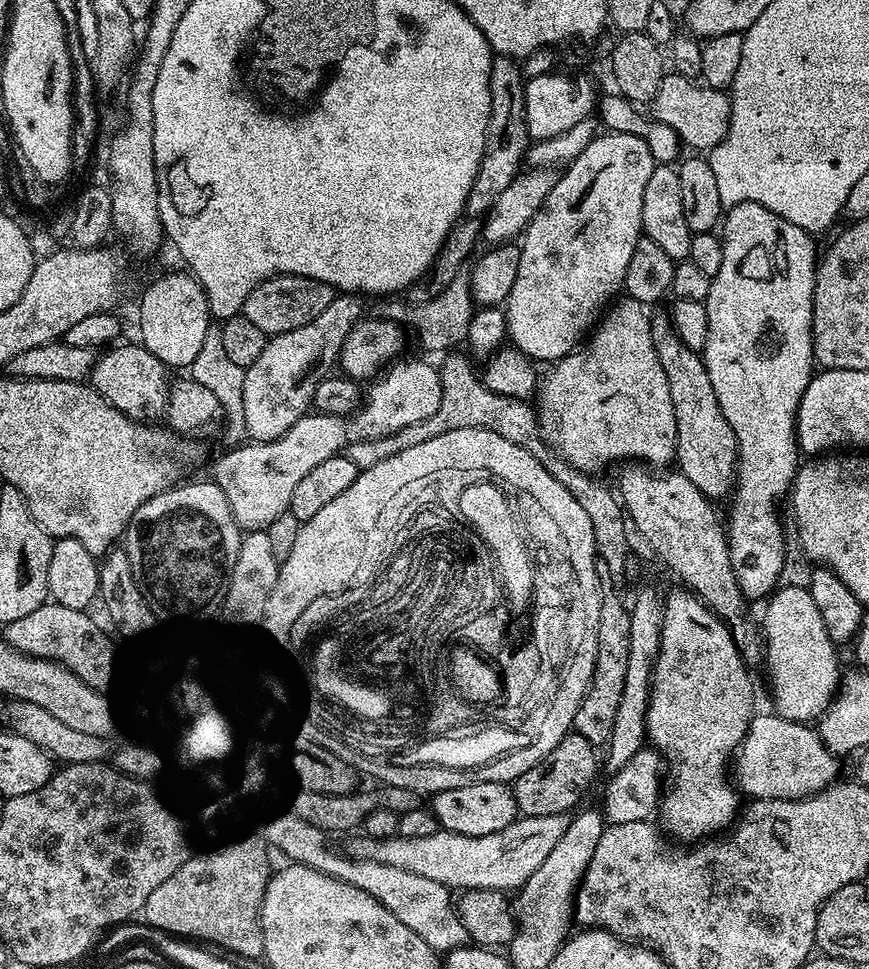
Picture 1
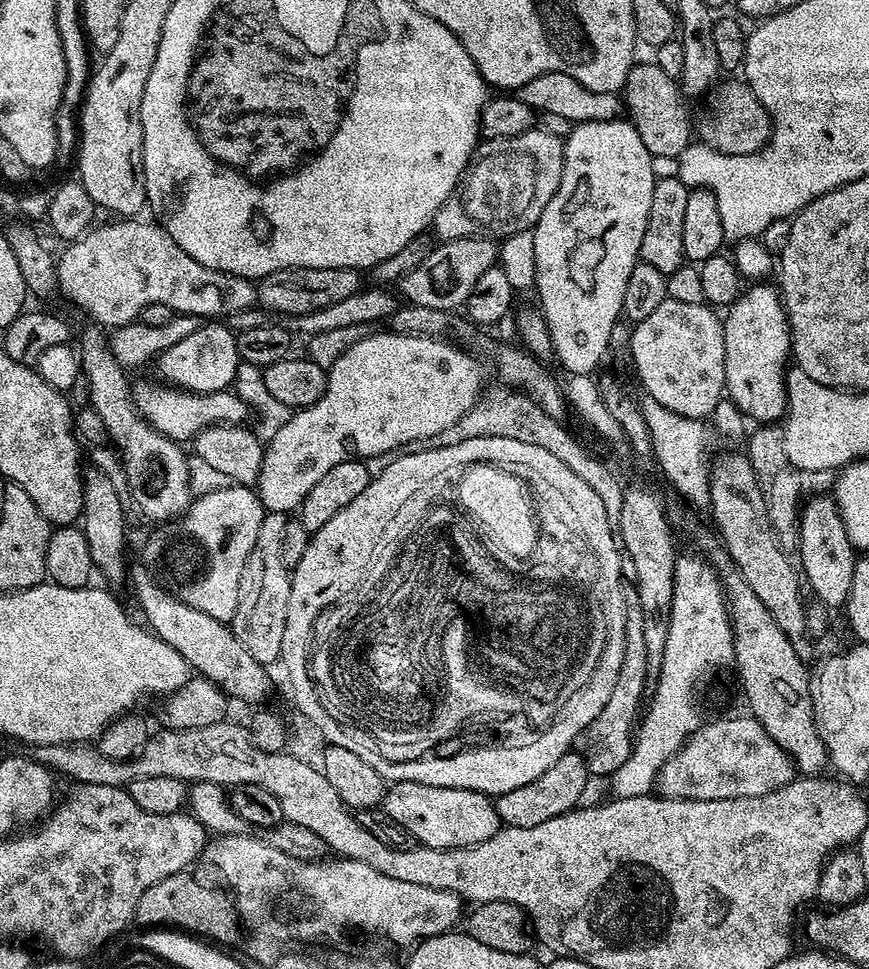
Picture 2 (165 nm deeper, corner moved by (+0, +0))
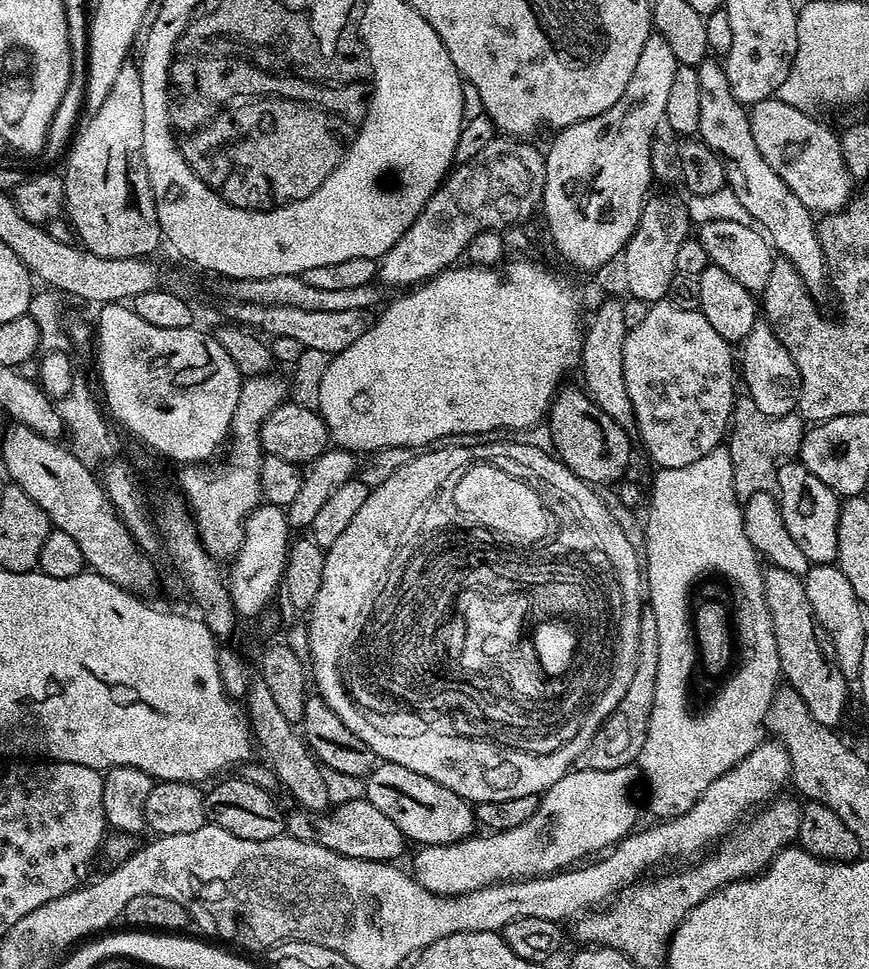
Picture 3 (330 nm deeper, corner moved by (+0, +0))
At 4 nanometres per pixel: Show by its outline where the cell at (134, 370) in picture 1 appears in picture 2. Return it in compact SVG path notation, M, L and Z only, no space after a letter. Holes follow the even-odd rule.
M136 384L134 388L134 399L136 402L136 408L140 411L140 417L145 420L150 426L154 426L154 430L158 430L166 437L170 437L171 440L176 441L179 444L184 444L193 441L196 435L203 430L214 428L218 425L243 425L247 423L247 418L250 418L250 409L235 394L235 391L224 389L216 392L185 392L183 389L178 389L174 386L166 384L158 385L160 387L155 388L152 384Z

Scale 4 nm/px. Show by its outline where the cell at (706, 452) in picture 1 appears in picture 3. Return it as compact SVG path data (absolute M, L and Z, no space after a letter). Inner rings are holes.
M768 566L764 568L764 597L774 626L774 642L778 646L780 671L787 687L794 689L806 702L806 710L814 722L839 729L840 719L848 708L850 680L843 676L835 660L834 646L814 616L810 601L806 598L804 581L789 570Z

